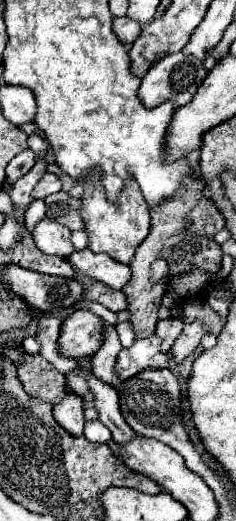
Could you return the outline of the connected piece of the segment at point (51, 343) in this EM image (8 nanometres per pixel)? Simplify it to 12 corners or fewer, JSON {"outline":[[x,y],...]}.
{"outline":[[47,312],[37,316],[41,356],[59,372],[71,374],[79,364],[57,350],[61,320]]}

